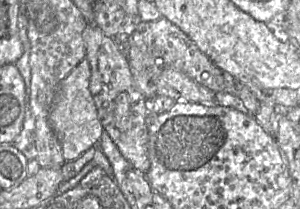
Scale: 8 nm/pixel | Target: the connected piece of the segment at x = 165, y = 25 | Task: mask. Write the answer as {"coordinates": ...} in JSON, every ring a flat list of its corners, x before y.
{"coordinates":[[164,17,149,22,140,21,131,35,119,40,125,46,135,86,147,100,157,95,157,80,165,70,181,72,217,95,226,91,226,74,179,27]]}

